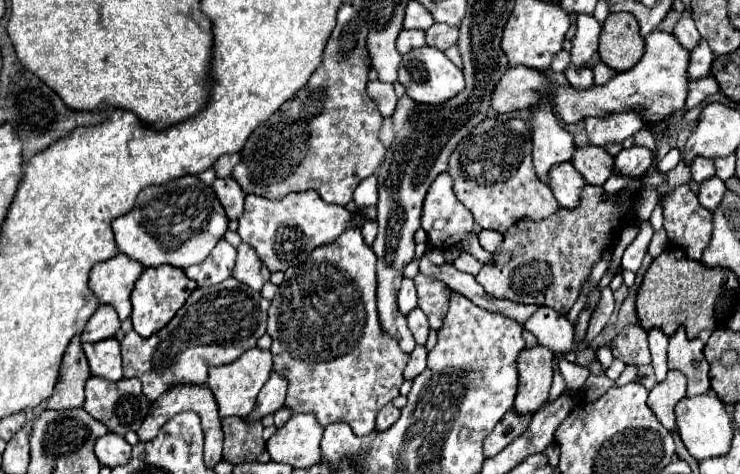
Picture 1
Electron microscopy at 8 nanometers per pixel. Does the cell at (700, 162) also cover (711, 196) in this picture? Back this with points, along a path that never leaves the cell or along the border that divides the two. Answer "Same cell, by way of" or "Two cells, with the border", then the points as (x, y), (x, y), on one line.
Two cells, with the border (700, 184), (707, 182), (709, 179), (712, 179), (716, 176)

